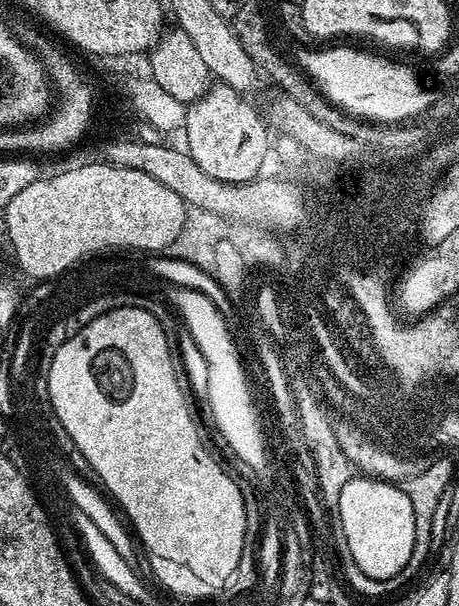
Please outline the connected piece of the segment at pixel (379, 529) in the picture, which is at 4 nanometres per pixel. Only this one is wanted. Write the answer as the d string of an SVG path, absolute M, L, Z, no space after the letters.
M351 478L347 481L347 483L343 486L343 489L340 490L340 498L339 498L339 506L338 511L336 513L336 519L340 521L343 526L343 532L345 538L348 540L348 550L352 552L352 558L355 559L356 565L364 572L365 575L370 579L374 580L382 580L382 579L390 579L394 575L400 574L402 570L404 570L406 563L409 558L412 556L413 550L413 535L416 531L415 523L413 522L413 512L412 512L412 502L408 500L408 496L402 493L401 490L397 488L394 484L387 484L383 480L374 480L369 478Z

